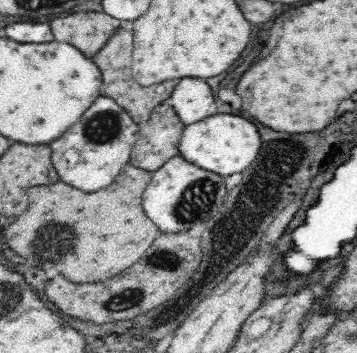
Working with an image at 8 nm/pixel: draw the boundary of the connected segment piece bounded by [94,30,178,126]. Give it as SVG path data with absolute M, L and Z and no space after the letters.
M120 30L118 34L114 34L114 38L110 38L110 42L106 43L106 46L94 56L94 64L102 72L102 96L116 100L128 112L131 119L140 126L150 118L151 112L158 105L168 102L178 82L162 82L148 87L136 84L130 74L130 58L128 58L134 50L132 34L128 34L126 30Z

